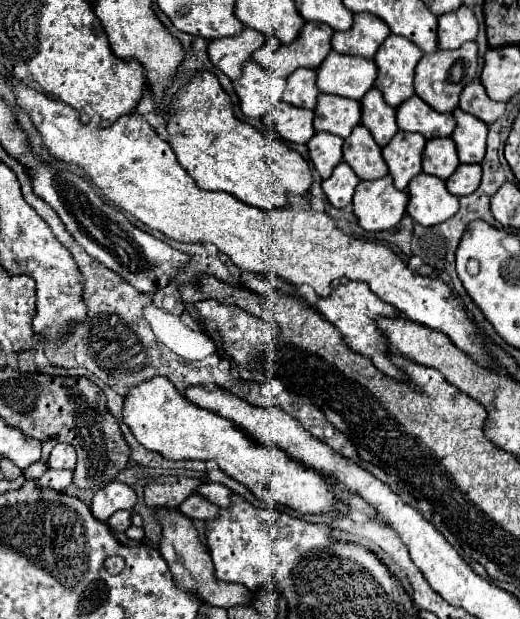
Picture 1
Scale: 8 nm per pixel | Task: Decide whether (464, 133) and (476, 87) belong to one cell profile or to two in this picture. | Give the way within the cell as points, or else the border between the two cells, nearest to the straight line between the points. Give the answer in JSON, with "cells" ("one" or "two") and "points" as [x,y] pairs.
{"cells":"two","points":[[458,108],[460,108],[463,112],[466,112],[467,114],[474,115],[475,118],[481,119],[484,123],[487,123],[489,126]]}

